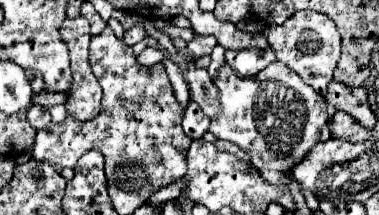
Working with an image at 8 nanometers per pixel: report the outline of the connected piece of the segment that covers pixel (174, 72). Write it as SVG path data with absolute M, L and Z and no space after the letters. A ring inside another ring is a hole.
M165 58L163 64L169 70L169 80L171 80L171 86L173 86L173 92L175 92L175 98L177 98L179 106L187 108L191 98L189 98L189 88L187 88L187 82L185 82L183 74L181 74L181 68L173 60L169 60L169 58Z

